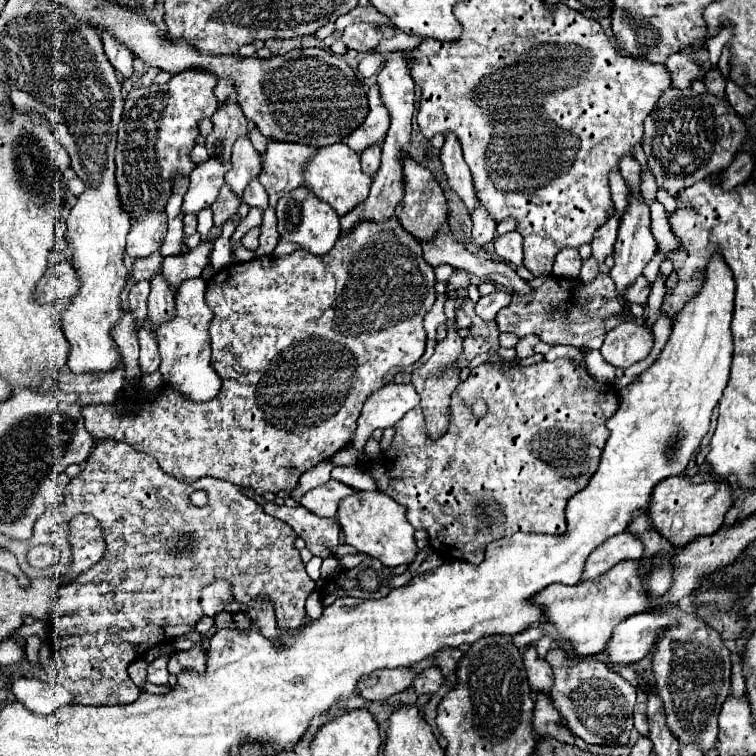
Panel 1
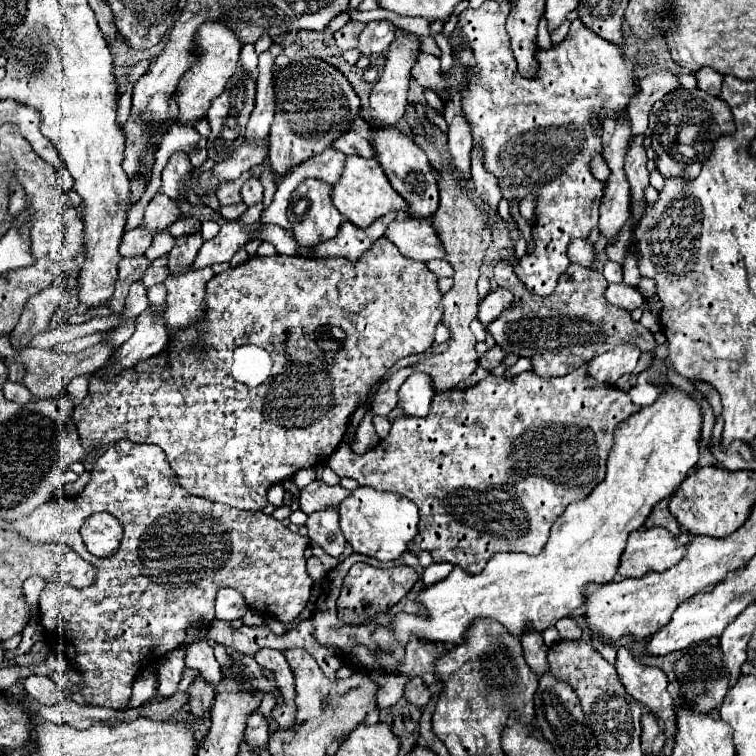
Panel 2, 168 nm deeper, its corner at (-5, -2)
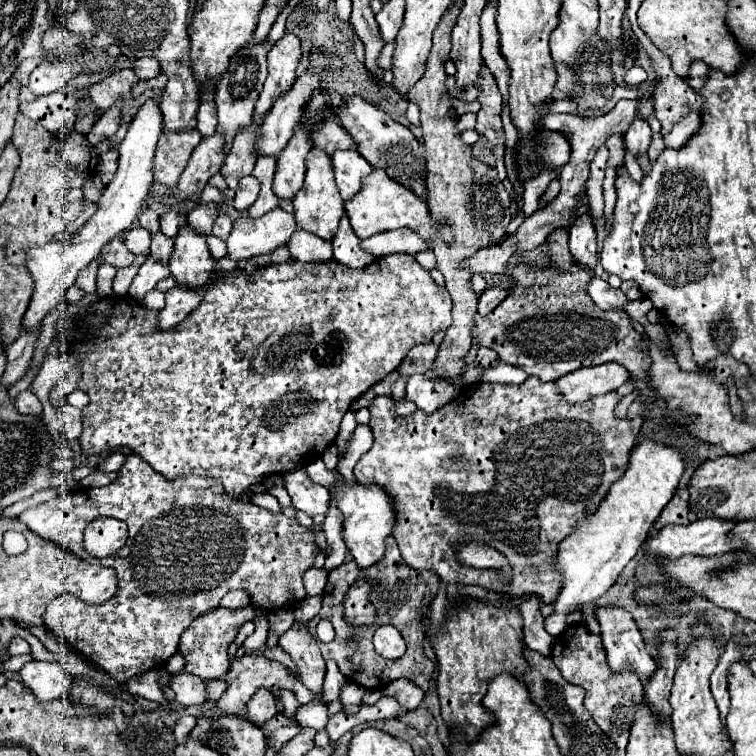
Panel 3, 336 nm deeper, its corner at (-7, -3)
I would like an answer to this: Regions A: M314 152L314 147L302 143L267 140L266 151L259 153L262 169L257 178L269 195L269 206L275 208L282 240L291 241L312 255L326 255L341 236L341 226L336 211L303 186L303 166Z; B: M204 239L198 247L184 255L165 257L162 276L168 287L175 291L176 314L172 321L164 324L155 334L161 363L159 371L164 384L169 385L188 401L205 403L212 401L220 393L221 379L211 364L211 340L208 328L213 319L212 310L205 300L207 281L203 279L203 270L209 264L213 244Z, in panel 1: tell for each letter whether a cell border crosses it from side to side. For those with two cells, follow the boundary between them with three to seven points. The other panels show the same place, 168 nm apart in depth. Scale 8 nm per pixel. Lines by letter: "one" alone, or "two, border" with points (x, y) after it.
A: two, border (302, 186), (296, 186), (286, 192), (274, 206)
B: two, border (200, 276), (186, 280), (177, 289), (177, 292)

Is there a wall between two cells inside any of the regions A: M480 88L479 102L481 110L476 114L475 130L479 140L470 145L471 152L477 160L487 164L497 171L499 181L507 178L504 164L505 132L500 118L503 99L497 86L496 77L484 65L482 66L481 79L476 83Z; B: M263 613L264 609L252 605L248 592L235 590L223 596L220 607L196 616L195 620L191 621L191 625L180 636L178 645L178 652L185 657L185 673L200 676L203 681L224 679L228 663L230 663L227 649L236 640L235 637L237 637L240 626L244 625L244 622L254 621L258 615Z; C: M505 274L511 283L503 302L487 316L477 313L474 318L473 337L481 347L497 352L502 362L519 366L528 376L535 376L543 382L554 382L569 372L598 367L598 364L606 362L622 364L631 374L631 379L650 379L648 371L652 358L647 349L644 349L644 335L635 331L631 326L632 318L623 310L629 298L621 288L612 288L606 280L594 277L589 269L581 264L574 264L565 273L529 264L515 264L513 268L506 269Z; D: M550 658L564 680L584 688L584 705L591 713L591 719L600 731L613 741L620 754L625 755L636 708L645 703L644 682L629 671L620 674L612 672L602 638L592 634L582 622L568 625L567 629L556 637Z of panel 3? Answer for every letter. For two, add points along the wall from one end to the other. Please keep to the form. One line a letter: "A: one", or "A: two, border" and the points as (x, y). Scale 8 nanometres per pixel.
A: one
B: two, border (251, 605), (249, 604), (238, 610), (220, 607)
C: two, border (594, 277), (586, 286), (588, 295), (602, 309), (622, 309)
D: one

